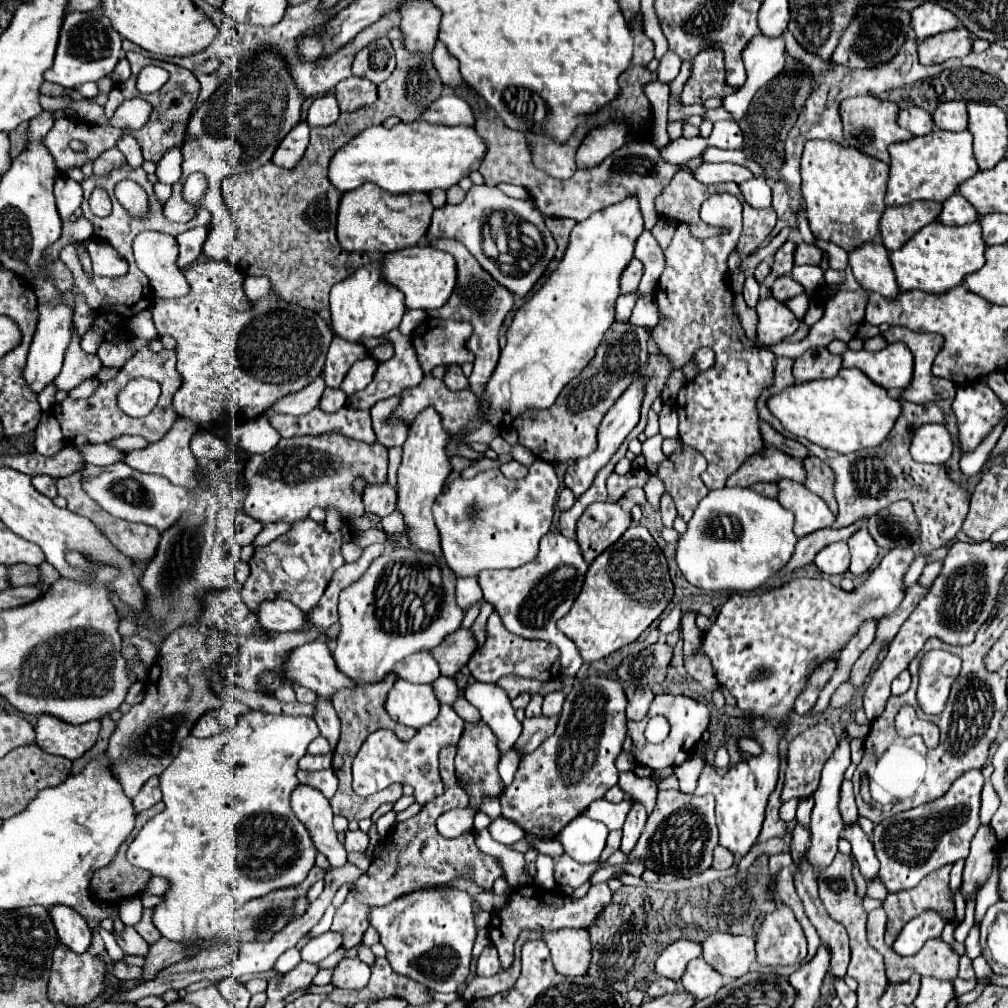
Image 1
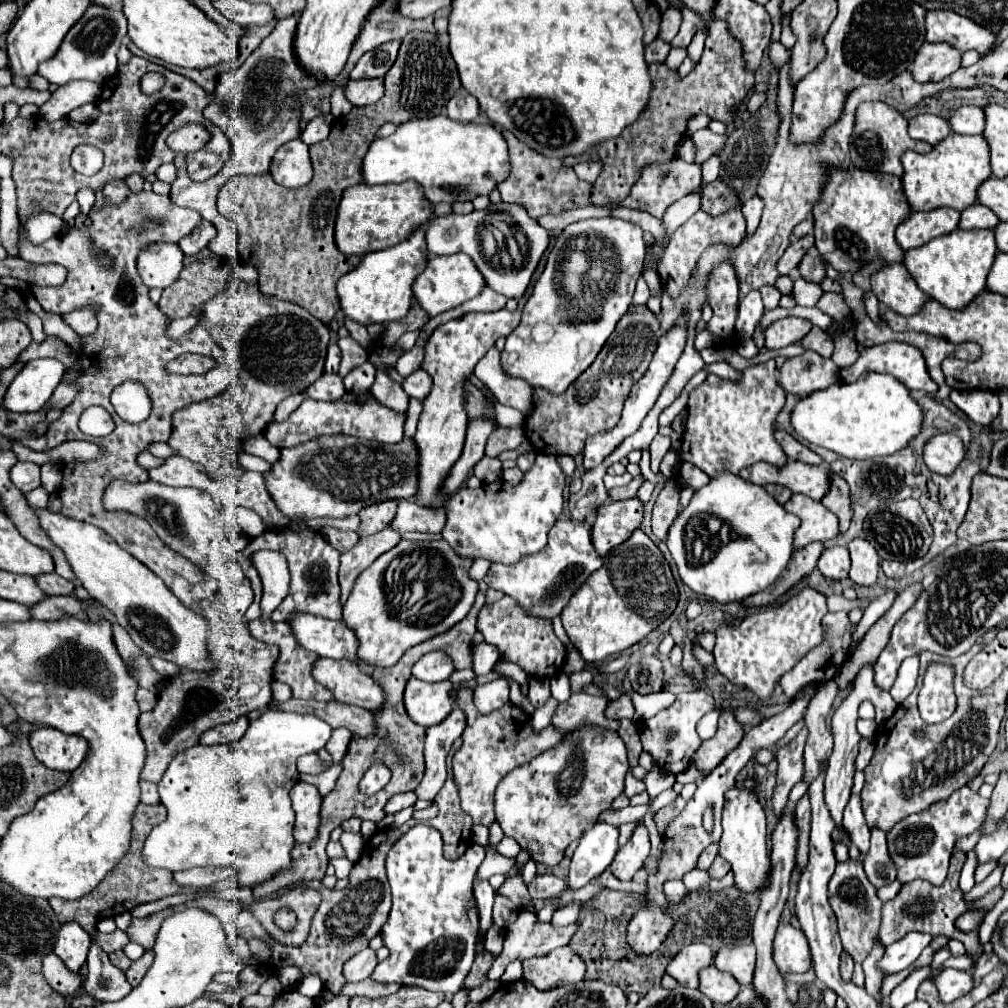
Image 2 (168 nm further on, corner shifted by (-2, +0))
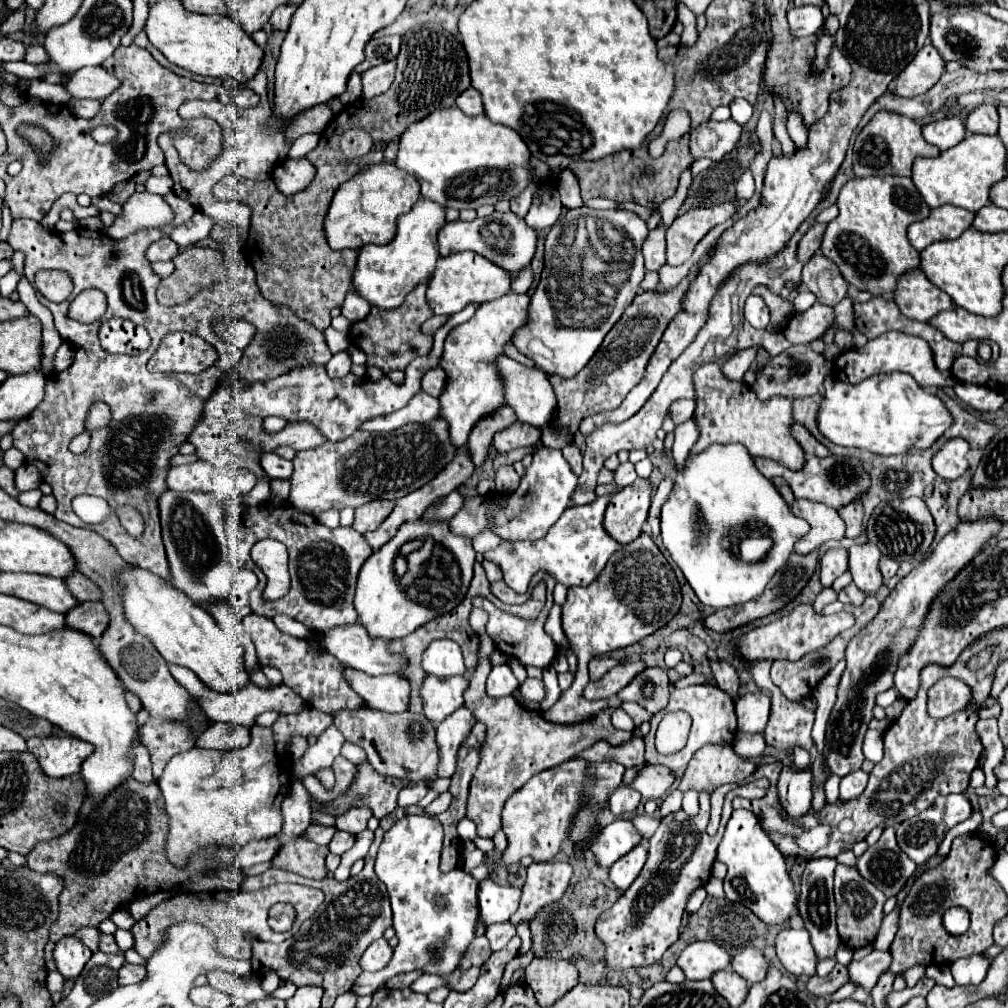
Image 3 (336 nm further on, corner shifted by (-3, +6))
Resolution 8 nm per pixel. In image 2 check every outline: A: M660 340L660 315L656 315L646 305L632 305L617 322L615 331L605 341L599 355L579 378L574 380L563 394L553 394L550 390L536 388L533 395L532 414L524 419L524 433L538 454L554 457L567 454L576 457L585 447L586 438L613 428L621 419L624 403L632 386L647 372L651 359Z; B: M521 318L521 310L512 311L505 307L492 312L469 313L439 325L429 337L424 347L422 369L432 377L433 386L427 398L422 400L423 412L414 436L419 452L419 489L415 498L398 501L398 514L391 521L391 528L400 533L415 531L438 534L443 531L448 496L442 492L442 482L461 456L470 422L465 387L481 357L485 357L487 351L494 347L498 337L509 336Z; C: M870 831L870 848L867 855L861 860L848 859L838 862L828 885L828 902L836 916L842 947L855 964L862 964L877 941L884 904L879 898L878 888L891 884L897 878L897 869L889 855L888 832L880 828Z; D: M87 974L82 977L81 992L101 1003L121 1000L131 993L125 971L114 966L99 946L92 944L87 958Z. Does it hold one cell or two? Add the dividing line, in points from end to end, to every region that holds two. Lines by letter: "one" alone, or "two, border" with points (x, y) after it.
A: one
B: two, border (447, 496), (442, 503), (436, 506), (422, 505), (415, 498)
C: two, border (861, 860), (866, 878), (877, 889)
D: one

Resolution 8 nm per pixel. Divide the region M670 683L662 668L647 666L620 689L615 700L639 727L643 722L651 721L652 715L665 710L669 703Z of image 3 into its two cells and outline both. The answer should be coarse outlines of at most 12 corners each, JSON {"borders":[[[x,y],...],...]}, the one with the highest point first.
{"borders":[[[647,666],[615,700],[637,702],[650,715],[669,703],[669,677]],[[637,702],[619,705],[636,727],[651,721],[652,715]]]}

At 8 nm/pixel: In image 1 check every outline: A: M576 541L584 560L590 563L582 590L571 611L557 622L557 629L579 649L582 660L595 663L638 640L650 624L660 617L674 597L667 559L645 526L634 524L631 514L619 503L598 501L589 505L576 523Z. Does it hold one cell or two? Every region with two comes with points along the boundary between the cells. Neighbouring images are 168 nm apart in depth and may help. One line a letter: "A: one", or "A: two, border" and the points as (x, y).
A: two, border (633, 524), (611, 543), (590, 563)

